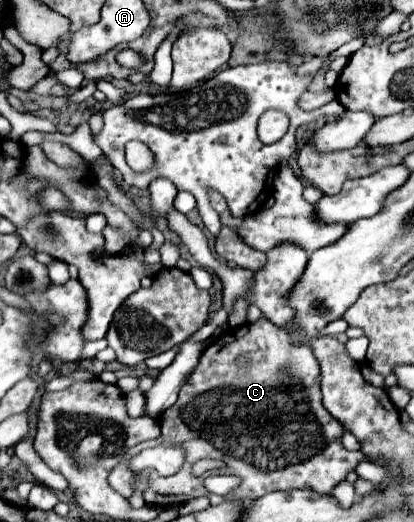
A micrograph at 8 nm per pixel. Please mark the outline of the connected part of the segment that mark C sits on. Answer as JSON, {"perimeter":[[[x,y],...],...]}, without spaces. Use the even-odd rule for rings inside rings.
{"perimeter":[[[261,317],[257,323],[241,325],[239,329],[227,329],[227,333],[219,335],[211,347],[203,353],[199,365],[183,385],[179,393],[179,401],[163,413],[163,431],[159,439],[139,443],[131,451],[127,451],[121,459],[121,463],[111,471],[111,487],[121,493],[123,497],[133,495],[133,473],[127,469],[127,461],[141,451],[143,447],[159,445],[163,439],[179,443],[185,449],[185,465],[179,473],[171,477],[149,477],[149,491],[145,491],[145,501],[149,505],[165,505],[175,503],[187,503],[193,497],[201,497],[207,493],[203,485],[203,477],[191,475],[191,465],[197,459],[223,459],[227,463],[227,469],[223,473],[241,477],[241,485],[231,491],[227,499],[255,499],[263,493],[271,491],[287,491],[287,489],[315,489],[319,493],[331,493],[331,489],[347,477],[349,471],[357,467],[359,461],[365,461],[363,453],[347,451],[341,445],[341,435],[345,429],[323,409],[321,403],[321,389],[319,389],[319,363],[315,361],[315,355],[307,345],[293,345],[289,343],[291,337],[287,329],[275,329],[265,317]],[[247,353],[251,357],[251,365],[239,369],[237,357]]]}

